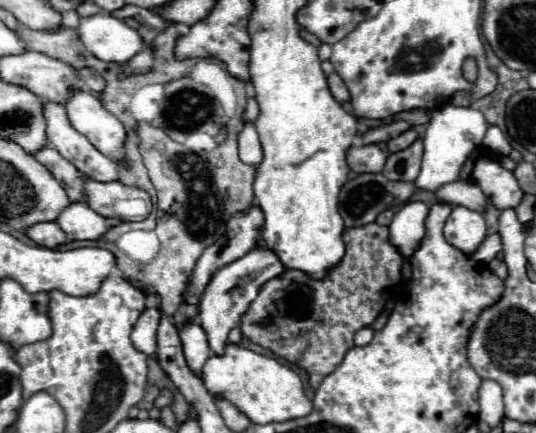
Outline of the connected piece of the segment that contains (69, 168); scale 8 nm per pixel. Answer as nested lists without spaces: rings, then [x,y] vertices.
[[[43,147],[37,153],[33,153],[35,159],[39,159],[39,163],[43,163],[51,175],[63,185],[63,189],[67,191],[71,201],[83,201],[83,175],[81,171],[69,163],[67,159],[63,159],[59,155],[59,151],[55,151],[53,147]]]

